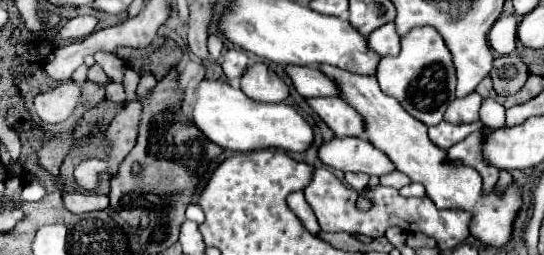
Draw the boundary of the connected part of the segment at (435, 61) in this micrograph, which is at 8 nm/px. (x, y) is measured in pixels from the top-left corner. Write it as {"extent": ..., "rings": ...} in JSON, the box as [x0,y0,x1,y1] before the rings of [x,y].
{"extent":[376,28,456,126],"rings":[[[414,28],[408,36],[404,36],[400,54],[386,56],[378,62],[376,78],[384,94],[396,98],[408,114],[412,114],[426,126],[436,126],[438,122],[442,122],[448,104],[456,98],[456,76],[452,56],[442,36],[438,36],[434,28]]]}

